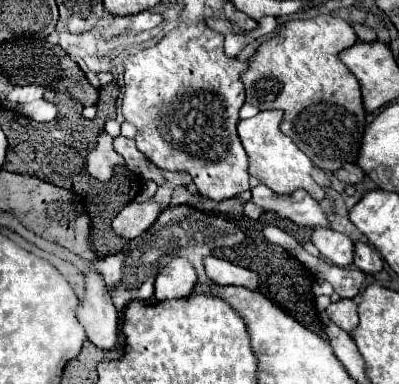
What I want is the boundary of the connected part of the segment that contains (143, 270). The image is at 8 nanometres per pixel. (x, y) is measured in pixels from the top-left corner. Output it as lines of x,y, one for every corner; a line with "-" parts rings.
176,206
172,210
164,210
160,214
160,218
156,220
156,224
144,234
144,236
138,236
136,240
132,240
124,250
120,250
118,254
114,256
106,256
106,258
100,258
96,262
88,262
84,258
78,258
76,254
56,246
56,244
48,244
44,240
42,244
42,250
50,252
50,254
56,254
68,262
72,262
76,268
80,268
82,272
98,272
104,282
106,282
106,288
112,296
112,302
116,306
118,312
124,312
124,308
132,302
132,300
140,300
140,302
148,302
152,300
154,296
154,280
156,280
156,274
162,266
162,258
172,260
172,256
184,256
188,260
192,260
194,268
198,270
198,280
194,287
197,289
200,285
213,285
214,282
204,274
204,266
202,266
202,256
210,254
216,246
236,246
244,240
244,234
230,222
226,222
224,218
220,216
208,216
208,214
202,214
190,206

